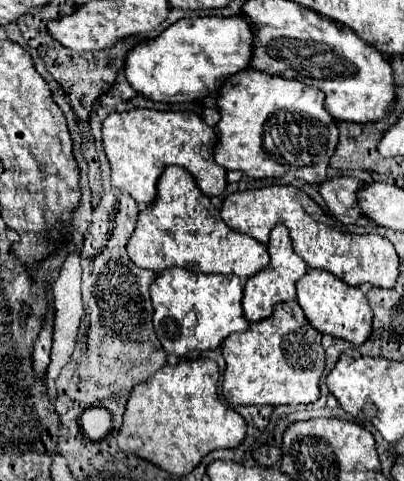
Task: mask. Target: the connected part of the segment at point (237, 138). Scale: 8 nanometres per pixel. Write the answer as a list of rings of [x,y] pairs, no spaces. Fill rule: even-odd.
[[[243,69],[231,75],[217,97],[217,111],[221,115],[217,123],[219,139],[215,145],[215,161],[227,171],[243,171],[253,179],[277,179],[283,175],[293,175],[307,183],[323,183],[327,179],[329,159],[337,145],[337,125],[335,119],[323,107],[325,95],[309,85],[299,81],[289,81],[277,75],[257,73],[251,69]]]

